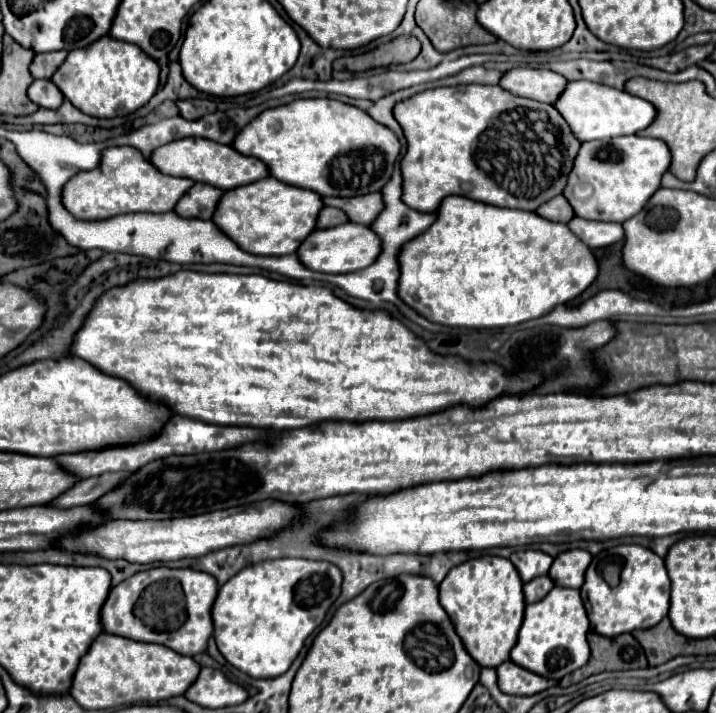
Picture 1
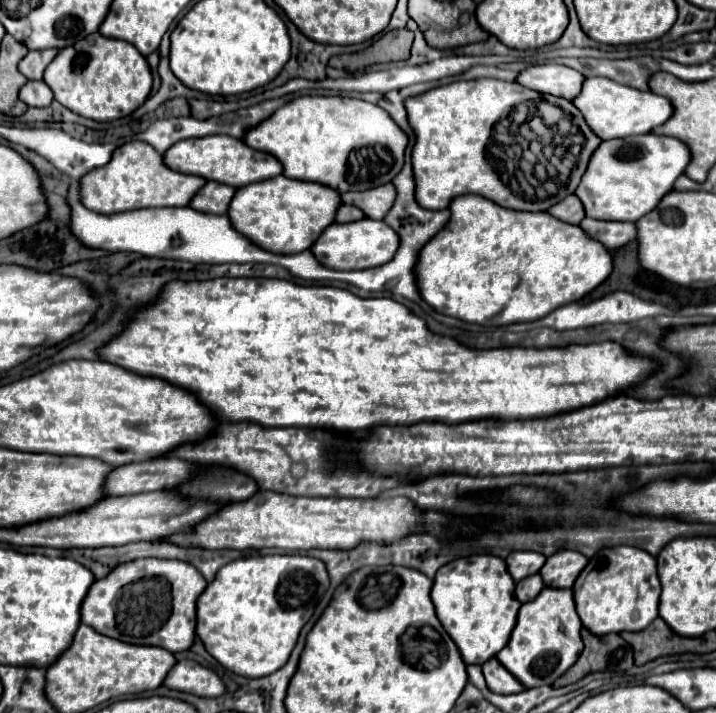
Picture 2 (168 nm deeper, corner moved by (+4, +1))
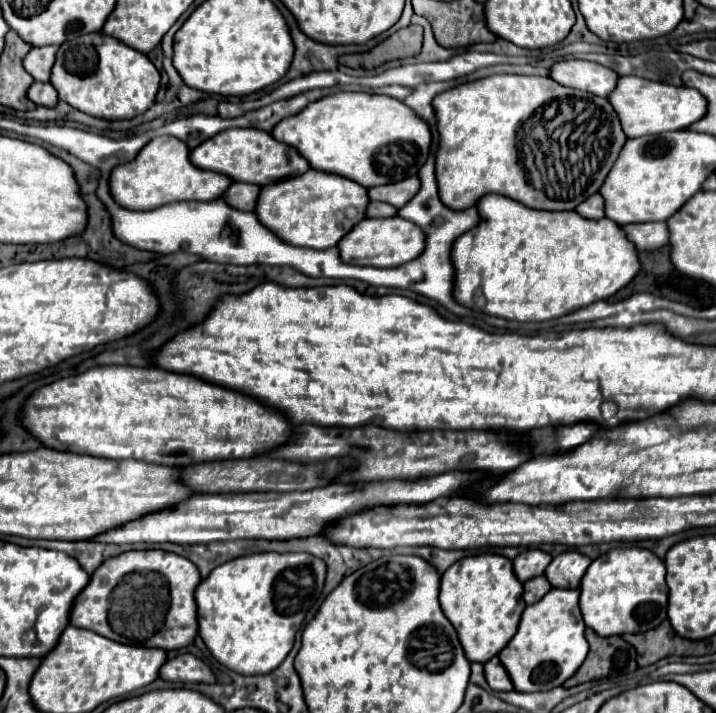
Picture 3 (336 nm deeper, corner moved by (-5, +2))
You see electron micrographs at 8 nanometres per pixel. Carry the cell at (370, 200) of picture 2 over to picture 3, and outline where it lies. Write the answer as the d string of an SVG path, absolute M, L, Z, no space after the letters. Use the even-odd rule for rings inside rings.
M413 176L413 178L405 178L401 182L393 182L393 184L371 188L369 190L369 198L393 204L395 208L401 208L419 192L419 188L421 188L419 176Z

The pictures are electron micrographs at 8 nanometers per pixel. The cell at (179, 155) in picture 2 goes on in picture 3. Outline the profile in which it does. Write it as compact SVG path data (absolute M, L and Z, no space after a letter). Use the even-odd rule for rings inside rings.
M231 128L219 132L217 136L205 140L203 144L191 150L191 162L195 166L201 166L203 170L221 172L235 182L249 182L257 186L265 186L289 176L297 176L299 166L301 166L301 174L311 168L309 162L303 156L299 156L299 152L293 146L279 142L271 138L269 132L257 128Z

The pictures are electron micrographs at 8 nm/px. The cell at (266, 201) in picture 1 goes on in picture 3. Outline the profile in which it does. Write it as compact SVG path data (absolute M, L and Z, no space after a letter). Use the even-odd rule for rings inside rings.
M311 168L301 176L263 186L255 212L269 230L283 238L283 242L321 250L337 246L339 240L365 218L367 204L369 196L365 186L339 174Z

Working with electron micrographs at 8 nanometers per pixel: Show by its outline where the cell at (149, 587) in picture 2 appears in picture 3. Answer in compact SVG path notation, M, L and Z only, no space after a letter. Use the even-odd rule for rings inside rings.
M131 550L119 554L117 558L107 558L89 578L89 584L77 594L69 624L85 630L93 630L109 640L129 644L129 646L147 646L147 648L163 648L177 650L189 646L197 636L197 606L193 600L193 592L201 582L197 566L183 556L163 550Z

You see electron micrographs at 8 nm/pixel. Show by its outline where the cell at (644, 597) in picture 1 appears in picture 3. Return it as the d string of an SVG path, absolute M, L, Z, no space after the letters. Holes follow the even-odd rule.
M613 548L601 554L585 572L579 592L583 620L599 636L647 632L667 618L665 564L645 548Z

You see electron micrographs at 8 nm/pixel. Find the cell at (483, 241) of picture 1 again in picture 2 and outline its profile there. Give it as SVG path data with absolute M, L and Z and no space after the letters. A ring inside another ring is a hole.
M460 195L450 203L450 219L418 253L414 267L422 299L438 313L468 323L510 325L536 321L564 303L582 299L612 271L610 253L578 225L564 223L548 213L524 213L504 209L478 195Z

